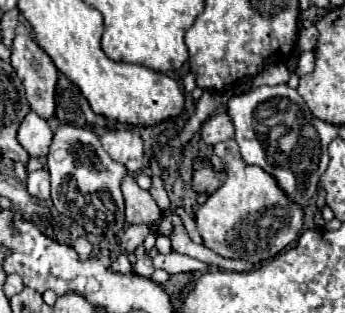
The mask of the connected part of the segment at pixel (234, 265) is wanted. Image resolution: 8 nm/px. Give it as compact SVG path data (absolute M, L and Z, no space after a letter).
M171 207L165 213L161 213L161 217L159 217L159 221L155 225L159 225L163 221L163 217L167 217L173 223L173 235L171 235L173 251L189 255L189 257L195 257L195 259L205 261L205 263L209 263L213 267L219 267L219 269L229 269L229 271L247 271L247 269L251 269L251 265L241 261L241 259L225 259L225 257L213 253L211 249L207 249L205 245L193 243L189 239L189 235L187 235L187 229L185 229L183 221L179 219L179 215Z

